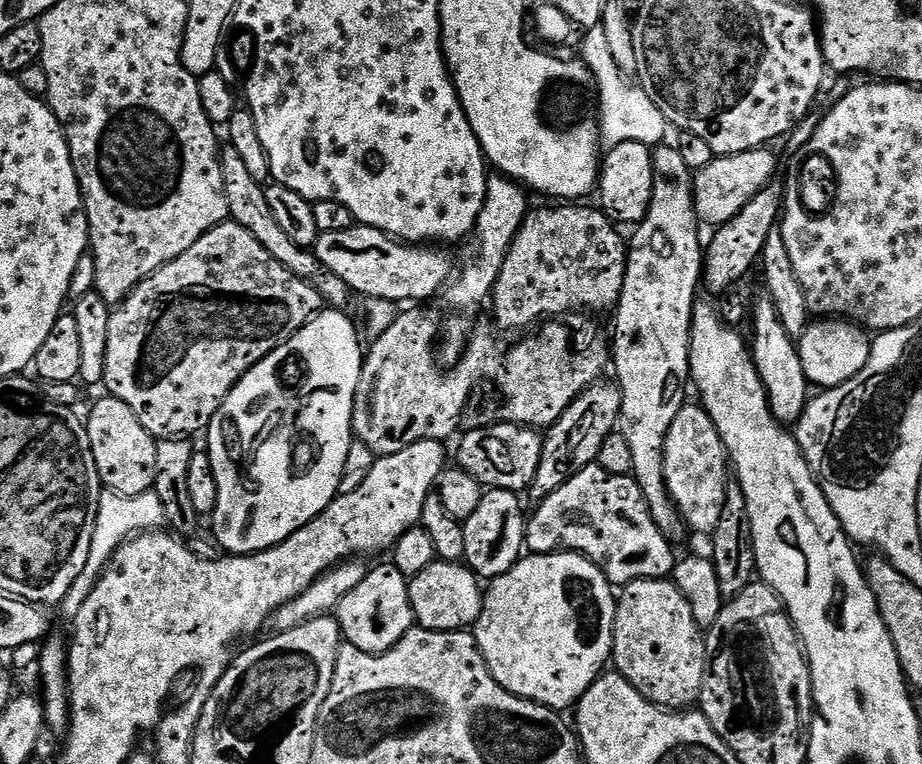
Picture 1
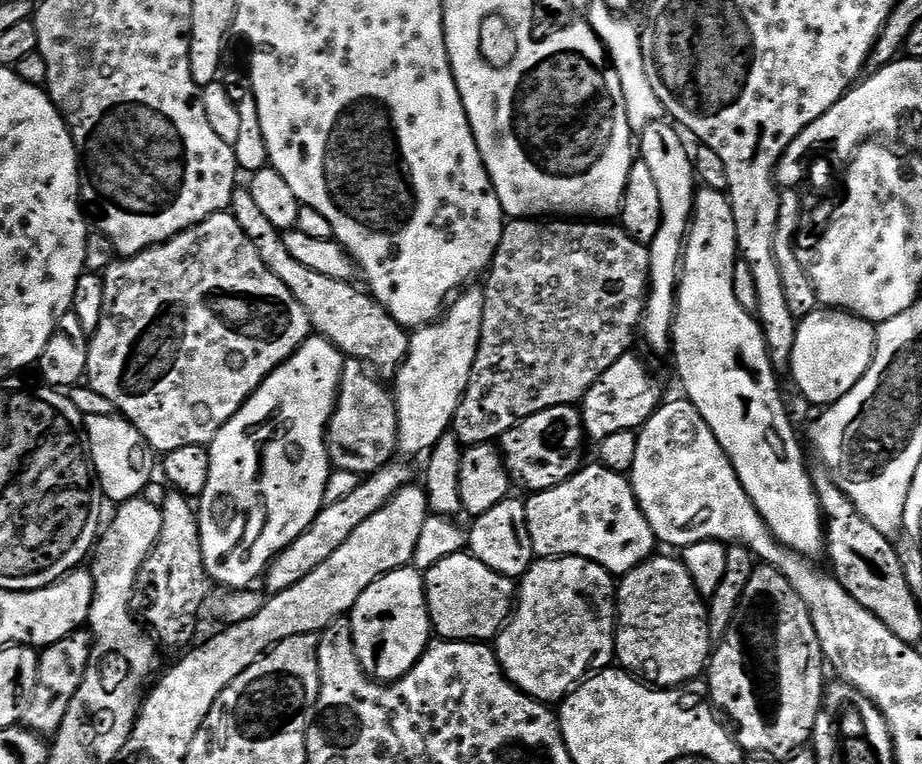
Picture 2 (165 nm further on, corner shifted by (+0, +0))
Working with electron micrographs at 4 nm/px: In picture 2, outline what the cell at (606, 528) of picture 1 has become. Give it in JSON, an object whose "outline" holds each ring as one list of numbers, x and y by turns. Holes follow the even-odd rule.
{"outline":[[598,462,590,464,581,467,580,471,575,472,566,482,550,490,533,492,524,500,526,530,530,530,532,551,537,557,586,558,612,573,613,577,619,578,637,568,644,560,652,559,657,551,658,541,654,530,650,530,650,522,646,522,646,514,642,514,638,506,631,479,627,475,604,468]]}

